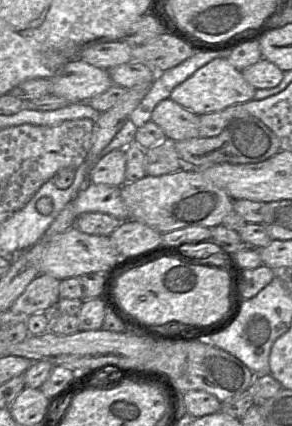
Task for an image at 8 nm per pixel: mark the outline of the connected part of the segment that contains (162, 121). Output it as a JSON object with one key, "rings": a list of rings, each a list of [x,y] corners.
{"rings":[[[166,98],[155,106],[151,120],[163,130],[168,139],[182,141],[200,137],[199,116]]]}

